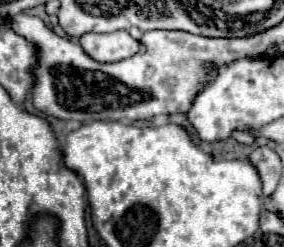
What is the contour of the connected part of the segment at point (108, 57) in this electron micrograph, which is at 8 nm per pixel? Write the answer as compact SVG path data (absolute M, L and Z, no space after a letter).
M126 30L110 32L110 34L94 34L88 32L78 38L84 52L96 62L118 62L140 52L140 42L134 40Z

